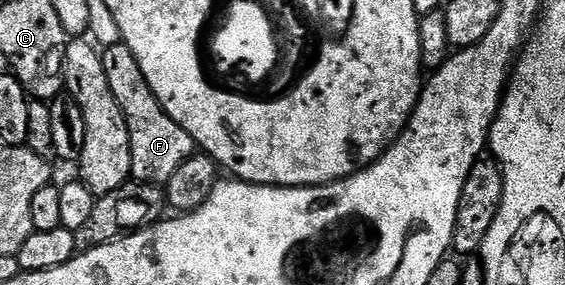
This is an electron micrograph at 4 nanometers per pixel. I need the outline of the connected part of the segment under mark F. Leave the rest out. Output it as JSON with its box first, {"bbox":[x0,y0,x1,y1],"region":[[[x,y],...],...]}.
{"bbox":[101,41,196,186],"region":[[[120,41],[101,51],[104,64],[104,76],[108,76],[108,88],[112,88],[112,96],[116,96],[116,104],[120,104],[120,112],[124,112],[124,120],[128,124],[128,140],[132,152],[132,168],[130,177],[136,182],[147,182],[153,186],[162,186],[191,158],[196,147],[192,136],[164,112],[160,100],[152,92],[148,80],[144,80],[144,72],[140,72],[140,64],[136,56],[132,56],[132,48]]]}

